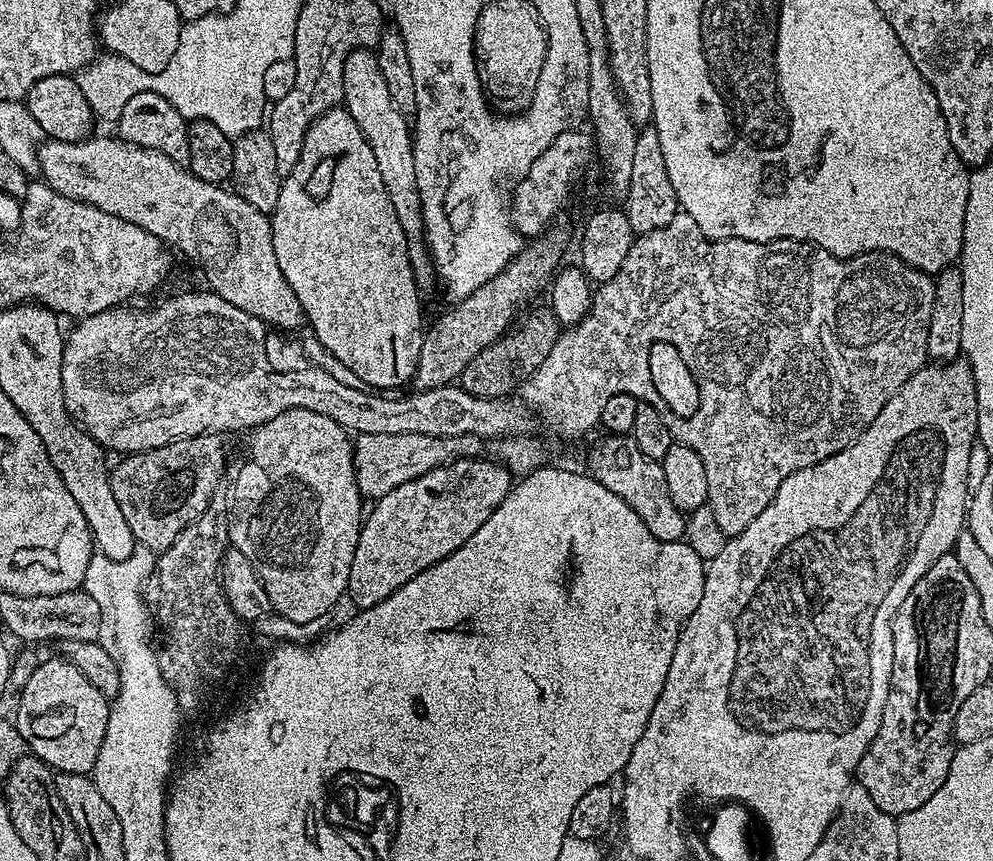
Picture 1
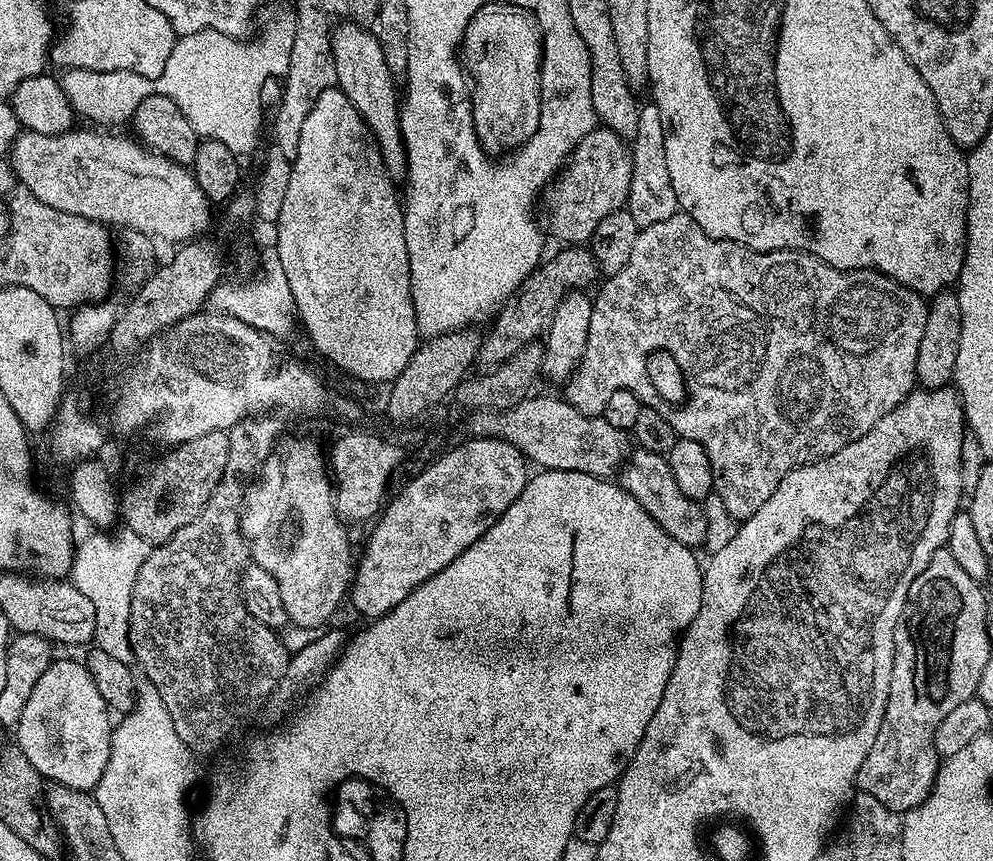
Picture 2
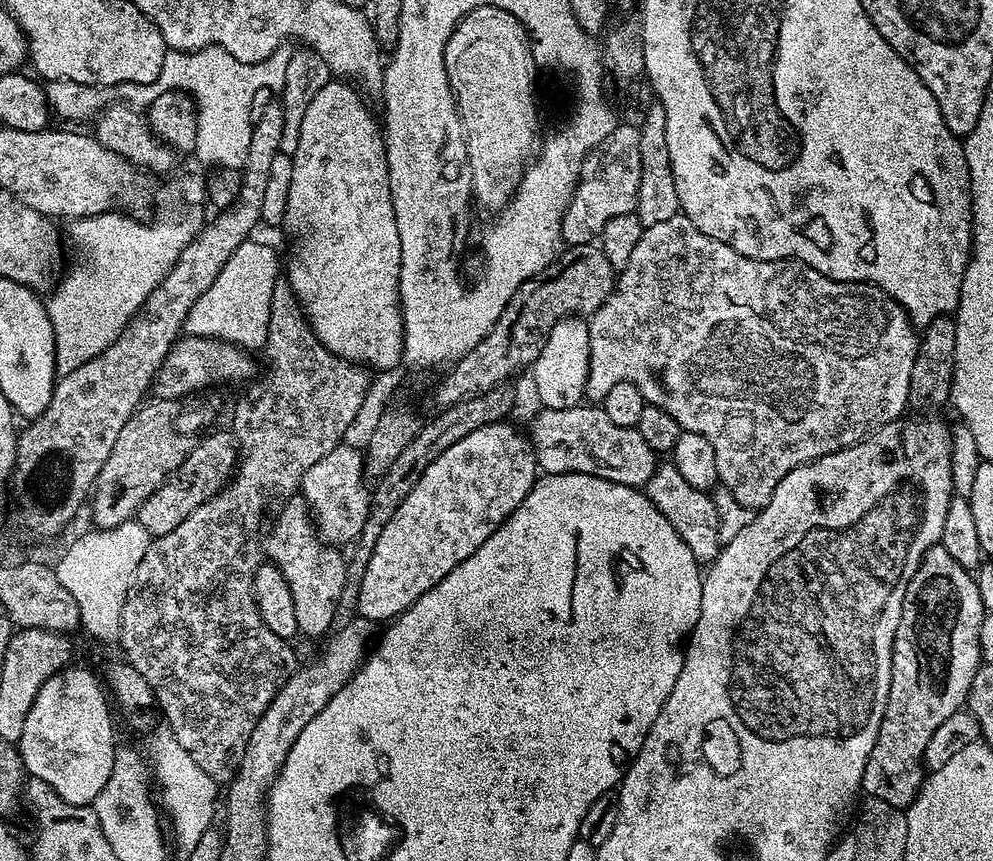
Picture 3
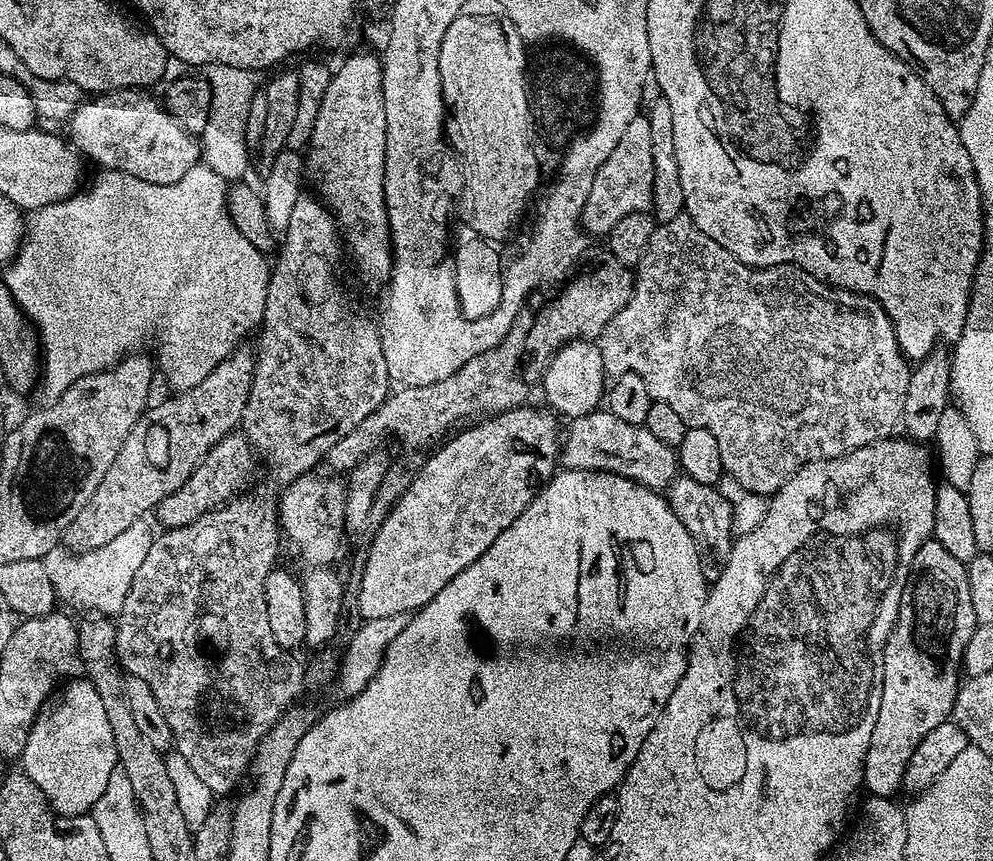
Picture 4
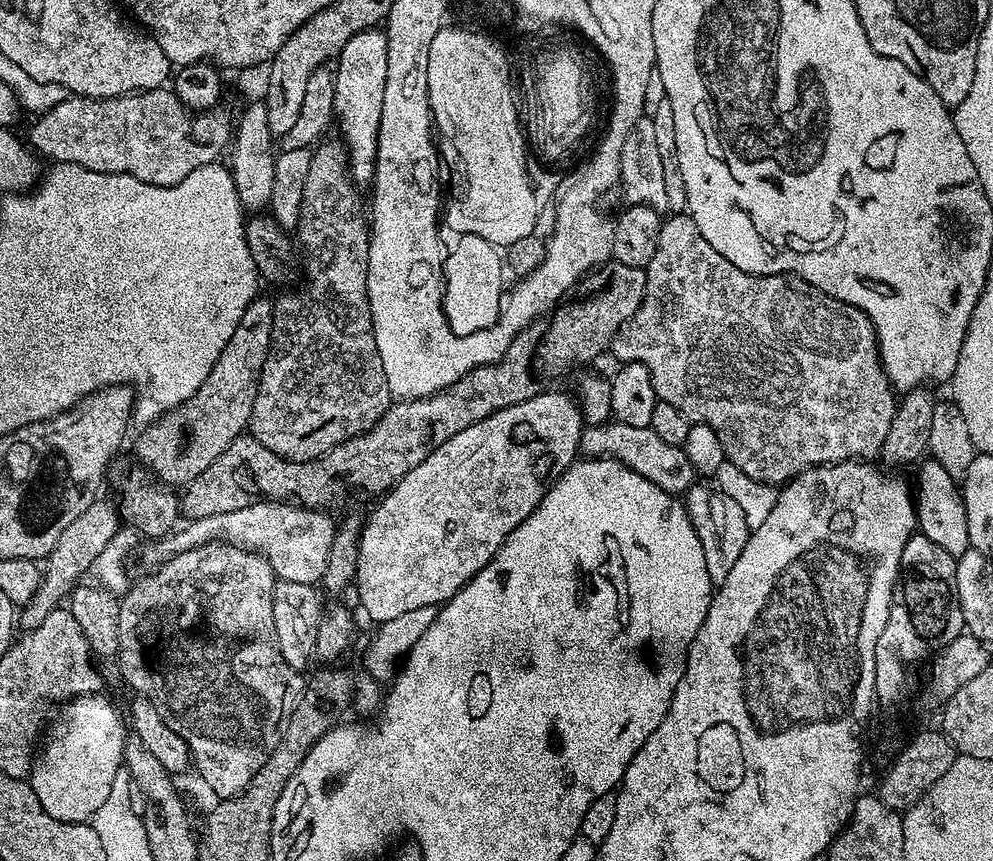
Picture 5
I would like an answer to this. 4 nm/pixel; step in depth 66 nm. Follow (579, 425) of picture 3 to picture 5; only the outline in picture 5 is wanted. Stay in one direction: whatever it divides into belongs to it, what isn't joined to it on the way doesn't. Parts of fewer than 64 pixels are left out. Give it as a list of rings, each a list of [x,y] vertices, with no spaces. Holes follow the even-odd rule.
[[[596,422],[580,435],[580,452],[588,458],[607,458],[622,462],[630,470],[642,474],[650,482],[673,494],[687,493],[697,483],[698,473],[690,458],[675,444],[665,442],[652,428],[626,426],[619,422]]]

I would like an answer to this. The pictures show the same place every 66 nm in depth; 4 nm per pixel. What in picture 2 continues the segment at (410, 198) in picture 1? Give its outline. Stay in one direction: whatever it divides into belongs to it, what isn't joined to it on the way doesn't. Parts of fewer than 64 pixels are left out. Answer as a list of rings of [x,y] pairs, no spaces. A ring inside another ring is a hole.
[[[340,22],[331,29],[332,57],[336,71],[336,84],[340,91],[350,98],[354,110],[364,119],[364,125],[376,139],[378,150],[382,154],[382,162],[386,166],[393,181],[405,179],[408,171],[404,139],[400,133],[400,100],[398,84],[392,71],[386,66],[386,58],[382,55],[382,46],[376,35],[367,27],[351,22]]]

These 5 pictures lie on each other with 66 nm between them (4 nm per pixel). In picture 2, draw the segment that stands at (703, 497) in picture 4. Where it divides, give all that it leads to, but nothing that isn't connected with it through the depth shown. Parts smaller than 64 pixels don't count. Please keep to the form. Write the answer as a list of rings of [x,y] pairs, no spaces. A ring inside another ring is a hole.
[[[641,451],[639,455],[636,461],[633,459],[623,465],[619,473],[621,476],[618,476],[620,487],[638,498],[642,510],[646,510],[650,518],[654,518],[658,526],[666,530],[666,534],[670,534],[688,548],[699,549],[706,538],[706,514],[703,507],[680,489],[667,459],[661,453]]]

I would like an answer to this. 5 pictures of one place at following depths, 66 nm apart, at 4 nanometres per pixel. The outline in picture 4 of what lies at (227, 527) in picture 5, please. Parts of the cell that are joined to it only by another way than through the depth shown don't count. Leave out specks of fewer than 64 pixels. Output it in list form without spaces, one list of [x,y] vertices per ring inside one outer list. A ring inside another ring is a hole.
[[[306,473],[285,487],[279,495],[278,514],[281,533],[298,550],[309,567],[331,565],[346,540],[345,489],[318,473]]]

